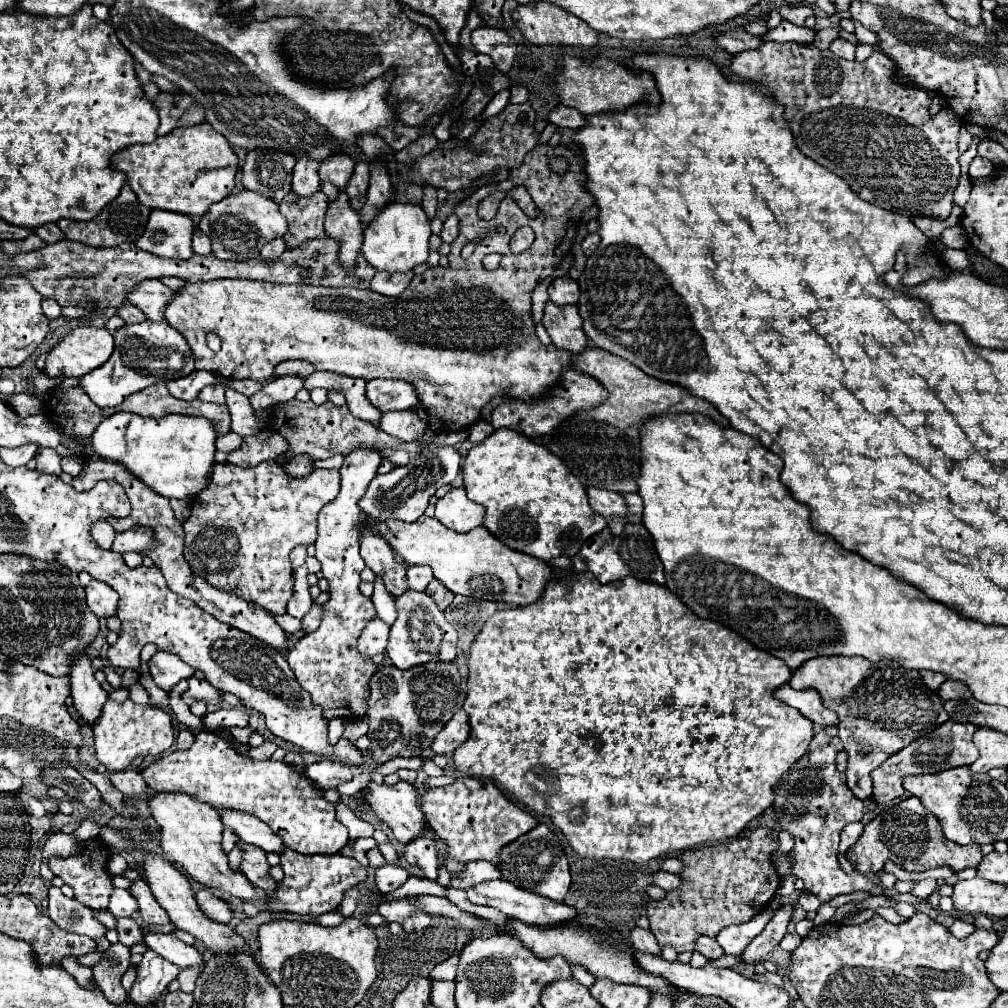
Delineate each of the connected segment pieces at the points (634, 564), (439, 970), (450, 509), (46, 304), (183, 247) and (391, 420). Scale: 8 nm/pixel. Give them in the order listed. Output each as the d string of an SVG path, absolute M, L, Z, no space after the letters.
M628 523L620 535L612 535L608 529L600 531L582 545L582 551L578 551L578 555L572 559L572 567L574 573L592 573L600 583L610 583L626 575L632 575L648 583L658 583L658 585L666 583L664 567L656 553L652 535L644 525Z
M450 957L442 963L438 963L438 967L434 967L430 971L430 977L428 979L444 979L444 981L454 981L456 977L456 967L458 967L458 957Z
M454 487L442 499L438 499L436 519L456 533L468 533L470 529L482 525L484 507L470 501L464 487Z
M44 299L42 301L42 309L44 309L44 315L48 317L48 319L56 319L56 317L60 317L62 315L62 307L52 299Z
M152 209L148 225L136 247L158 257L190 259L192 251L194 219L182 213L172 213L164 209Z
M408 409L408 411L384 413L380 429L400 441L418 441L426 431L426 423Z

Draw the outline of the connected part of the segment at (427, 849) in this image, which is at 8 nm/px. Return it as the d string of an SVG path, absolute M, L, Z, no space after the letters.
M426 825L426 831L422 831L418 839L412 839L410 843L406 843L404 857L408 863L418 865L424 871L424 877L436 881L438 853L436 853L436 835L430 825Z

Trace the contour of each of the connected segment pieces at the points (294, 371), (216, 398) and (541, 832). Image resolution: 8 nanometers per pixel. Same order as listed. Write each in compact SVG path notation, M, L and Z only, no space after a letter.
M286 361L286 363L282 363L278 369L276 369L276 377L278 375L298 375L298 377L306 377L310 371L312 371L312 367L310 365L306 365L306 363L302 363L302 361Z
M220 383L206 385L206 387L200 391L198 399L202 399L202 401L212 401L212 403L226 403L224 389L226 389L226 387L224 387L224 385L220 385Z
M536 825L530 833L522 835L518 841L502 847L500 863L496 867L502 871L502 879L518 883L518 887L526 887L528 891L534 891L554 901L564 901L564 895L568 893L570 887L568 859L562 851L558 837L546 825Z

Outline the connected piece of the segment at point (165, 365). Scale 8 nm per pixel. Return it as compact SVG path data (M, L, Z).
M144 321L138 325L124 325L114 333L114 339L114 355L102 367L98 367L98 371L90 371L90 375L80 377L78 385L90 395L90 399L98 407L116 407L124 401L124 397L144 387L150 387L160 381L180 379L194 371L194 357L186 339L166 321Z

